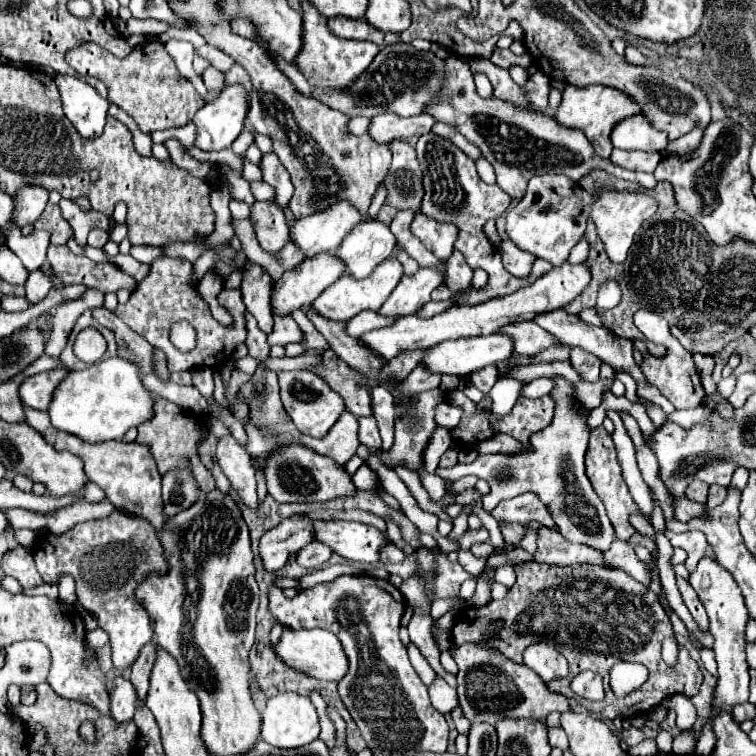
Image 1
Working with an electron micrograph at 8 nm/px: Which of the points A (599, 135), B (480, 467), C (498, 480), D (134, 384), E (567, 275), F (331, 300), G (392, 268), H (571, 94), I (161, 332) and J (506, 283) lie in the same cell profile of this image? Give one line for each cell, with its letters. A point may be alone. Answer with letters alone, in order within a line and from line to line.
A H
B C
D
E
F G
I
J

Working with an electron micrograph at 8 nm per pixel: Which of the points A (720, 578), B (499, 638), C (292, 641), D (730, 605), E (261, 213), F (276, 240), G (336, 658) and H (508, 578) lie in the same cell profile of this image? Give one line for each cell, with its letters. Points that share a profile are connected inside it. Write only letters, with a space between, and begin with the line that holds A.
A D
B
C G
E F
H

